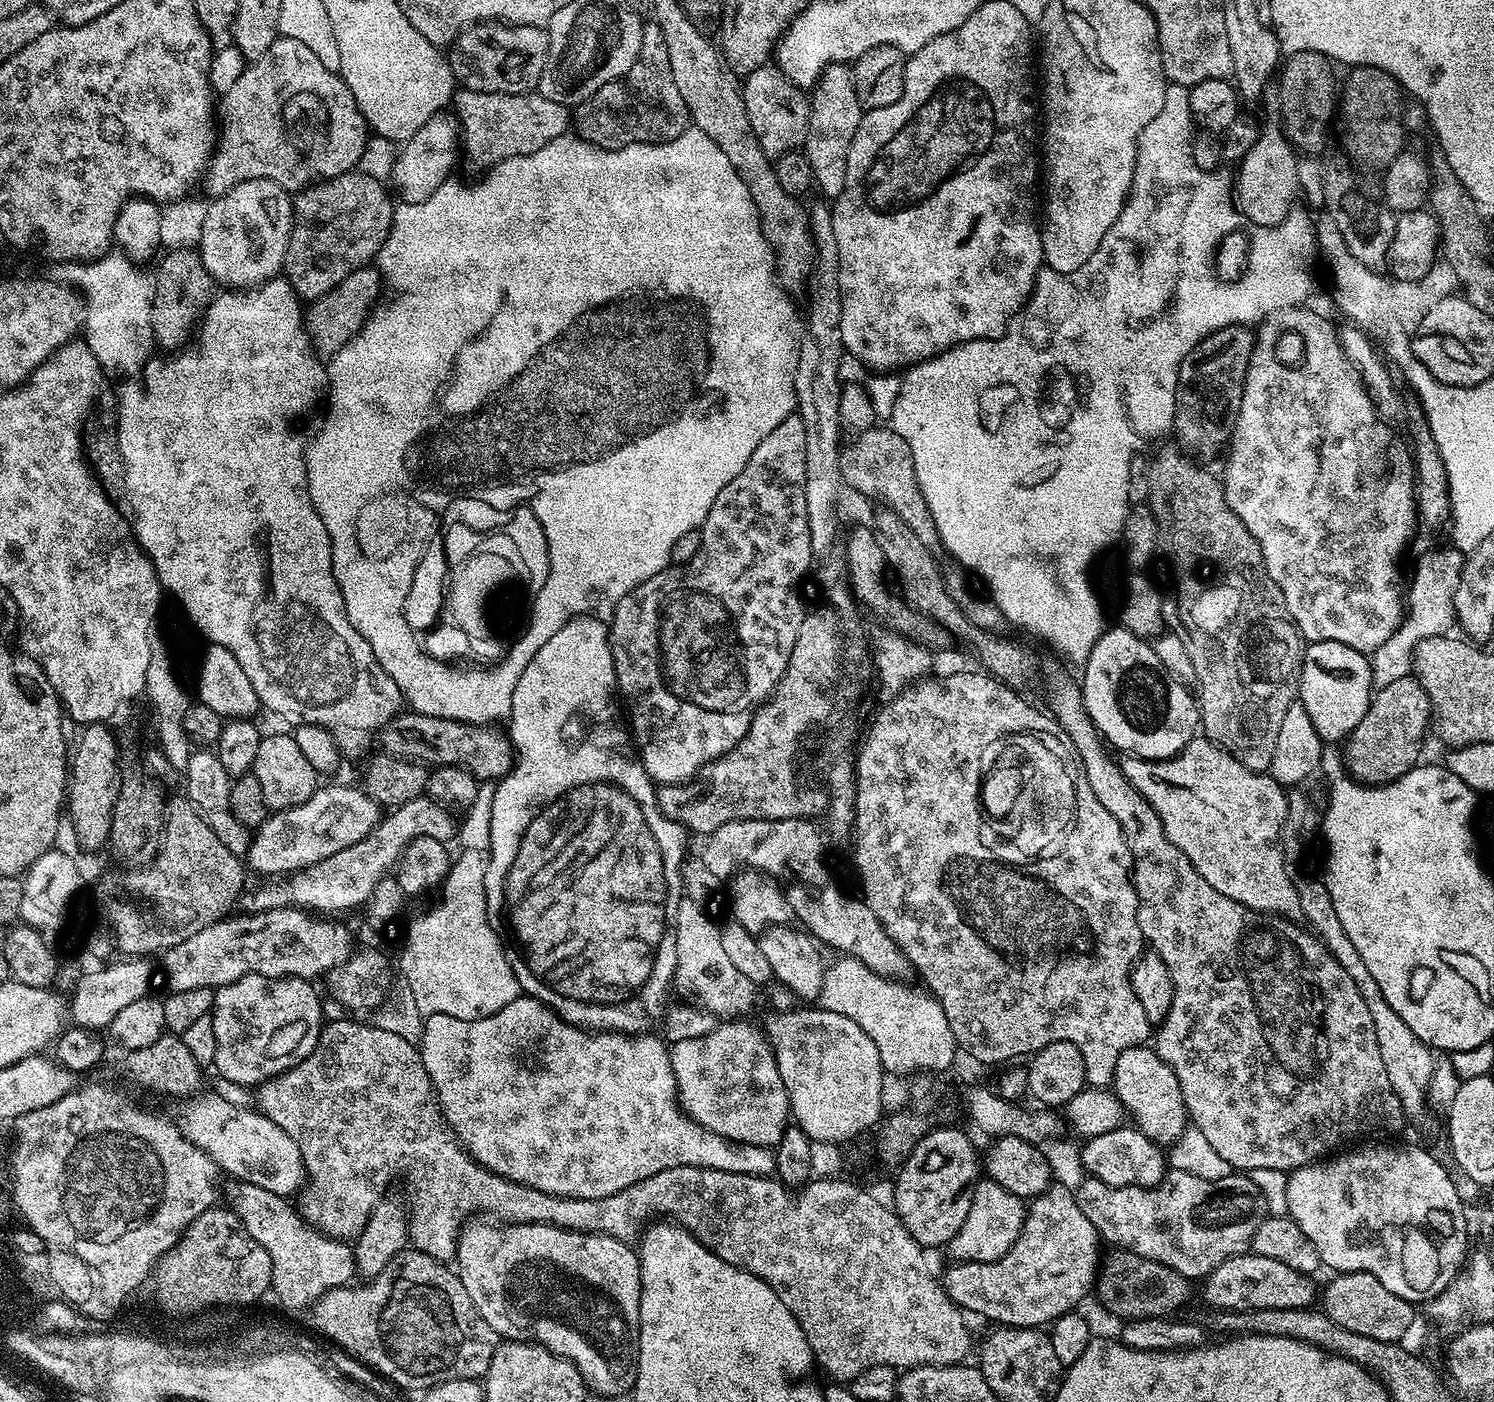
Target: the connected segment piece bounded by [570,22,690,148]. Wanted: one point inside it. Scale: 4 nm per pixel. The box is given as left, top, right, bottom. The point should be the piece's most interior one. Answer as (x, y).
(644, 106)

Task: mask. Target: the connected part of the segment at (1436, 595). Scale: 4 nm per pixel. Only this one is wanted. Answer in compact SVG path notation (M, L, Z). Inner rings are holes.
M1451 546L1432 548L1429 552L1421 554L1420 561L1416 564L1416 573L1412 576L1412 588L1410 584L1406 592L1404 619L1396 627L1396 633L1386 638L1386 642L1382 642L1382 646L1371 653L1373 681L1381 685L1388 684L1393 677L1401 675L1406 666L1411 665L1418 642L1422 642L1428 636L1443 636L1449 631L1448 627L1453 627L1454 590L1458 590L1465 559L1465 553Z

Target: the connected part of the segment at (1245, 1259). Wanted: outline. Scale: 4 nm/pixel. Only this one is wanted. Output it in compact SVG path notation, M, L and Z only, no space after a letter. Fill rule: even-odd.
M1255 1254L1232 1256L1222 1262L1212 1273L1203 1277L1205 1305L1222 1311L1256 1311L1256 1310L1294 1310L1295 1308L1311 1308L1318 1300L1318 1284L1307 1272L1299 1272L1277 1262L1274 1258L1262 1258Z

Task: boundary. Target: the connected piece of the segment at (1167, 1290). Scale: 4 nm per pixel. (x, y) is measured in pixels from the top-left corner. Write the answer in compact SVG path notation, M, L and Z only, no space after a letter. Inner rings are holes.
M1112 1250L1103 1257L1100 1271L1096 1274L1094 1296L1112 1316L1121 1316L1121 1321L1145 1320L1146 1318L1171 1317L1192 1296L1189 1277L1162 1266L1150 1258L1142 1258L1133 1252Z

